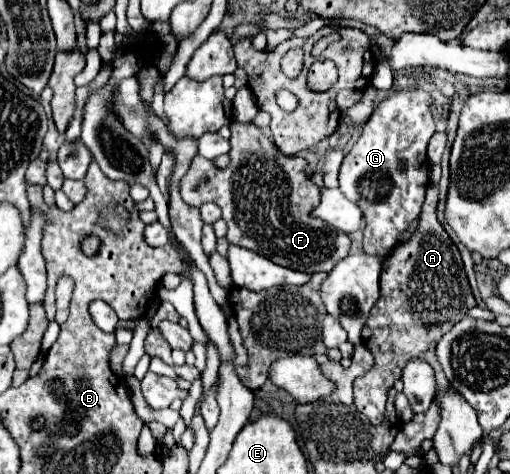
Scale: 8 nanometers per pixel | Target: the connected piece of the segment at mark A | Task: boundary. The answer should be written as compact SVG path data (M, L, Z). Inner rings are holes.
M430 186L416 232L408 242L396 246L384 262L384 272L380 276L380 298L362 330L362 342L374 354L376 364L370 372L355 380L353 399L357 412L363 414L373 426L383 421L390 382L396 382L402 376L402 370L410 358L426 360L436 372L440 394L450 392L450 382L444 376L434 350L440 338L450 332L450 328L460 322L470 308L476 306L460 252L436 218L436 202L438 186Z

